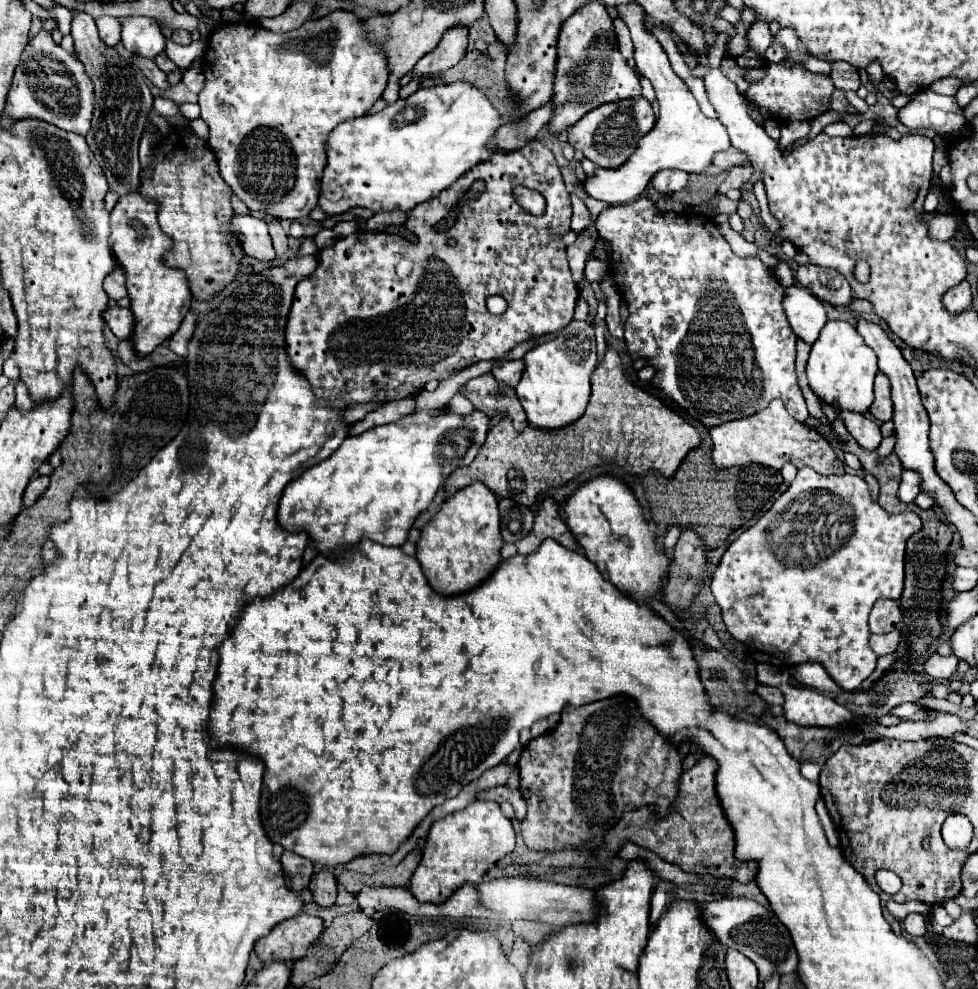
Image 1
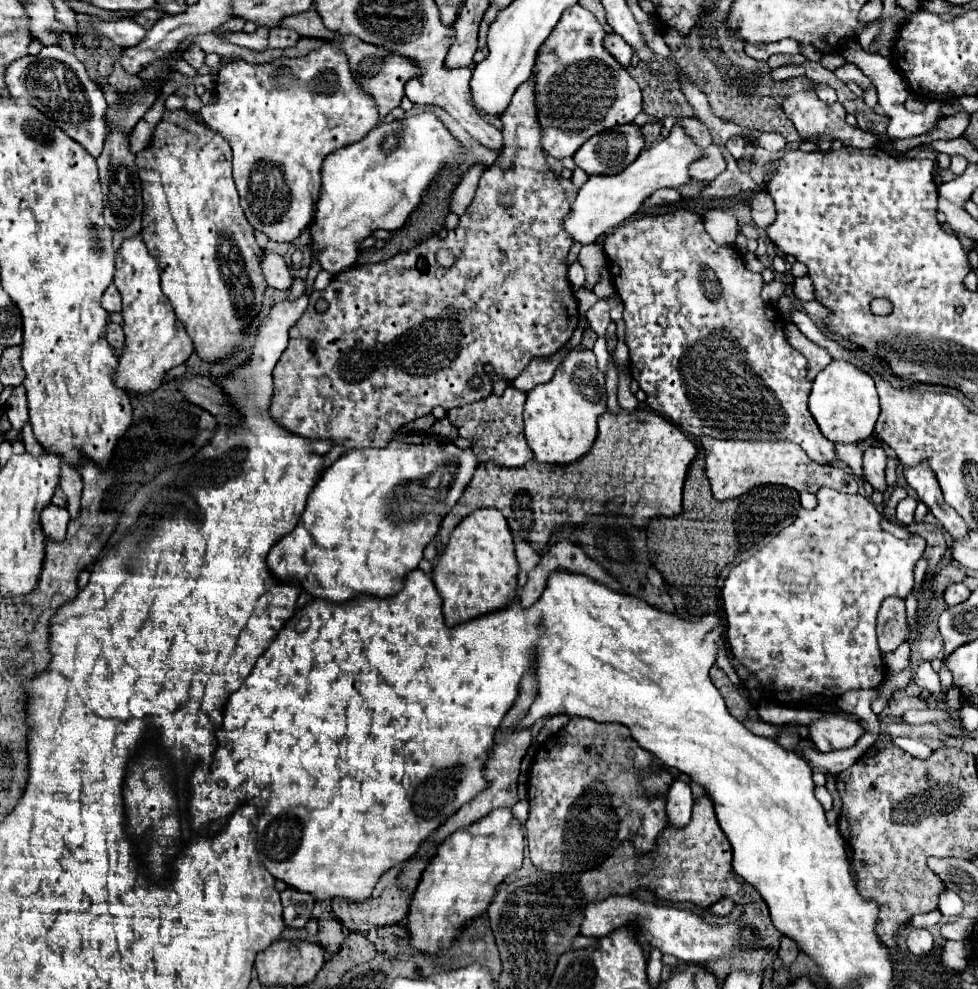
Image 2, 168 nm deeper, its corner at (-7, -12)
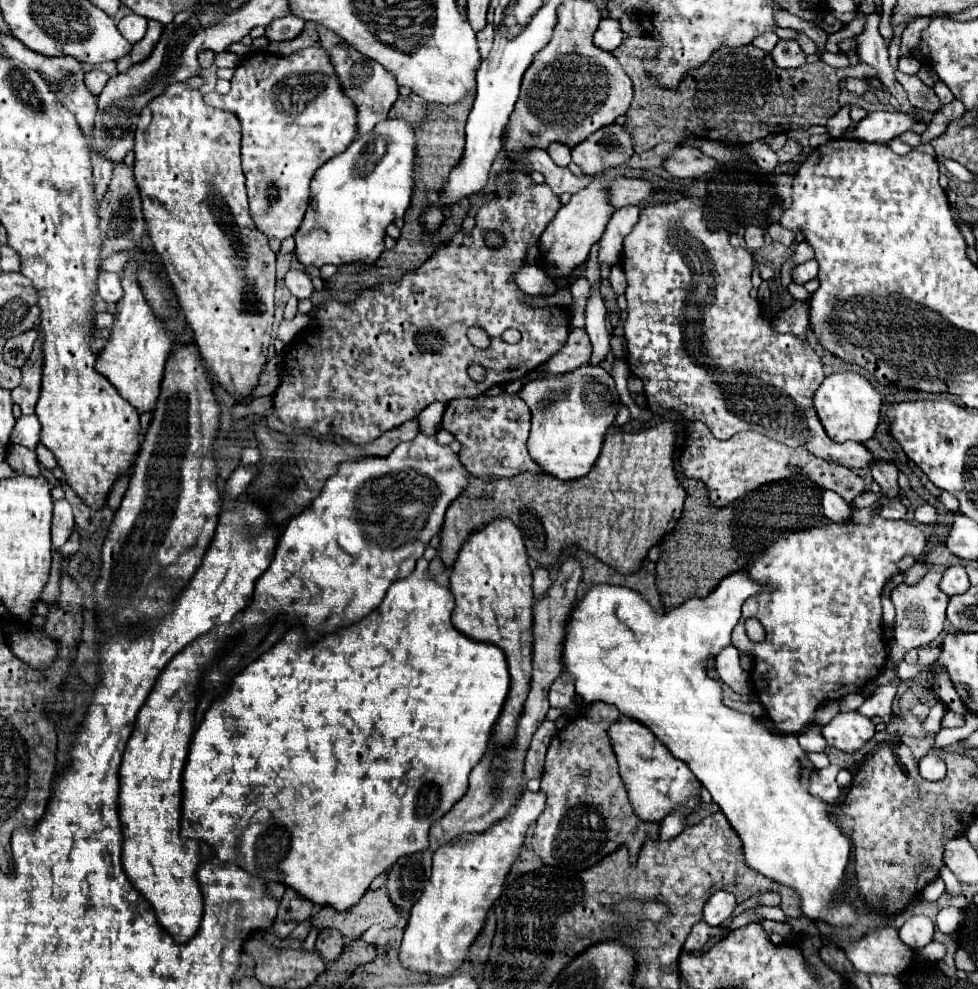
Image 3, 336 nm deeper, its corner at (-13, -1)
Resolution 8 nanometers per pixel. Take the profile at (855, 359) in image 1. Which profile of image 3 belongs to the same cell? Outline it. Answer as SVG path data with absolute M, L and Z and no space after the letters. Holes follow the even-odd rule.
M837 371L837 373L831 373L829 377L823 379L821 387L815 391L813 405L817 409L817 415L827 431L827 435L833 441L837 441L837 443L843 443L843 441L863 443L873 437L873 433L879 425L883 395L861 373Z

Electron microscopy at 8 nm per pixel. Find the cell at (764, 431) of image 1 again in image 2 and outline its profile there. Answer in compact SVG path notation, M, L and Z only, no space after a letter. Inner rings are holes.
M701 436L701 446L705 450L705 474L711 482L711 492L715 500L731 500L749 492L755 486L781 484L797 492L817 494L821 486L829 486L839 492L855 494L857 480L853 474L845 474L841 468L815 464L795 442L791 440L717 440L711 436Z

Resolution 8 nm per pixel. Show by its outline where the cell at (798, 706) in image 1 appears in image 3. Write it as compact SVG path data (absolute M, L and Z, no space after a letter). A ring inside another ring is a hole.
M849 711L835 715L821 733L831 747L841 751L857 751L875 735L875 725L869 717Z

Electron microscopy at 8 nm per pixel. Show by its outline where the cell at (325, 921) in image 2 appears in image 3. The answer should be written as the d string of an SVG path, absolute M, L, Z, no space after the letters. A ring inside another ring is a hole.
M325 929L319 933L315 949L323 959L333 961L343 951L343 945L345 945L345 939L341 937L341 933L337 933L337 929Z

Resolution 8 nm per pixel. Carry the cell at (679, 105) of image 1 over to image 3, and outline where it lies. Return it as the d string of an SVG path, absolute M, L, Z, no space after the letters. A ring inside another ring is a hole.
M621 165L621 167L605 169L597 175L593 175L591 183L585 189L581 189L579 193L575 193L571 197L571 201L559 209L555 219L543 231L543 235L539 239L539 249L545 255L547 263L555 267L559 277L571 275L571 271L587 259L589 249L601 239L607 223L611 221L611 217L615 213L615 207L611 205L609 181L611 181L611 177L627 177L627 173L635 173L635 169L629 165Z

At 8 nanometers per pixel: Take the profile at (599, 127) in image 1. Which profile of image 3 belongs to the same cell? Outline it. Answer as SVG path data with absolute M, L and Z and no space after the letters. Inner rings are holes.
M607 125L605 129L587 137L581 145L571 149L573 163L577 163L585 175L597 175L607 167L619 167L633 155L633 137L623 125Z

